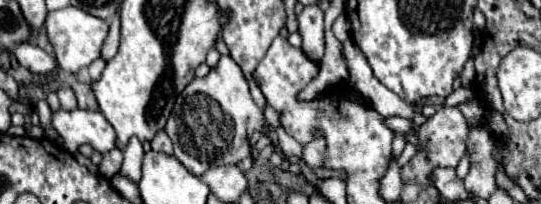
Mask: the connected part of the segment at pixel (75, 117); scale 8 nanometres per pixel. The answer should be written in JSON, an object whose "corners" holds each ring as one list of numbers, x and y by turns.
{"corners":[[60,109,52,115,52,127,60,133,70,153,78,153,78,147,86,143,102,155,116,149,116,131,100,111]]}

